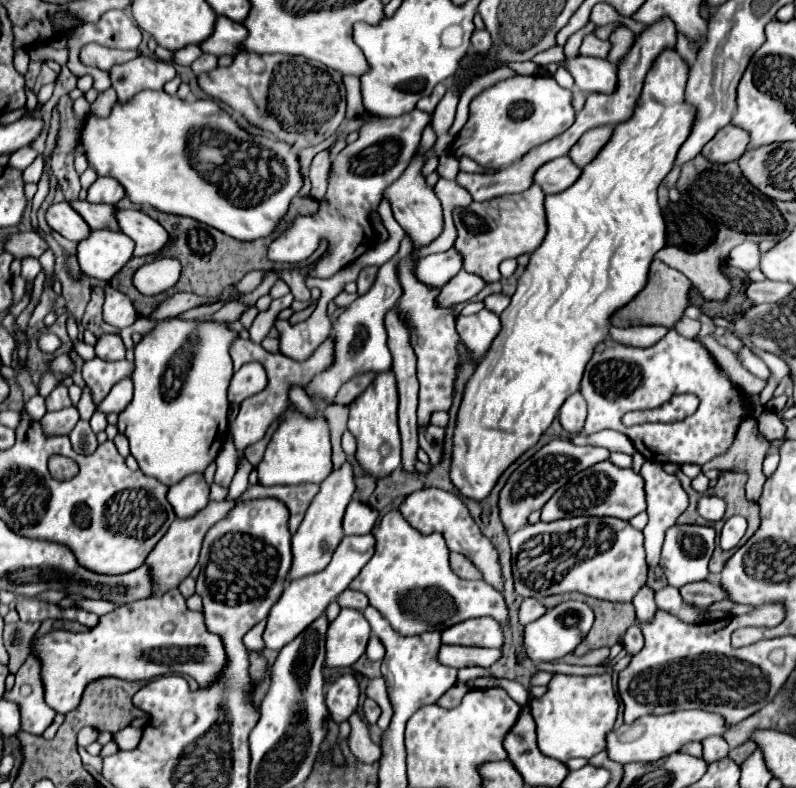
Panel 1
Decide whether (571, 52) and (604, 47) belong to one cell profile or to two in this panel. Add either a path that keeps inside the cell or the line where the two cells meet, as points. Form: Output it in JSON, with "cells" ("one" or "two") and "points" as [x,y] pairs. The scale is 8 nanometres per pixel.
{"cells":"two","points":[[578,56],[578,52],[580,51],[580,46],[582,46],[583,39],[588,34],[593,32]]}

